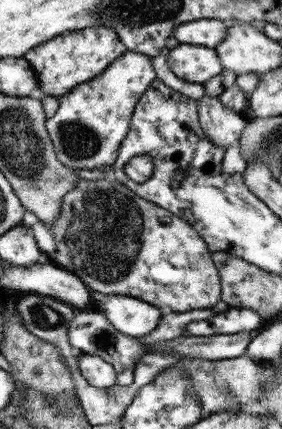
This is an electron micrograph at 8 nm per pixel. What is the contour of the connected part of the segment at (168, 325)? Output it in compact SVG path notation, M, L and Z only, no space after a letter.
M209 308L188 310L188 312L166 311L163 313L160 322L158 322L158 326L149 335L138 338L138 341L144 346L152 346L160 344L160 342L166 343L182 336L184 328L189 323L211 319L216 314Z

